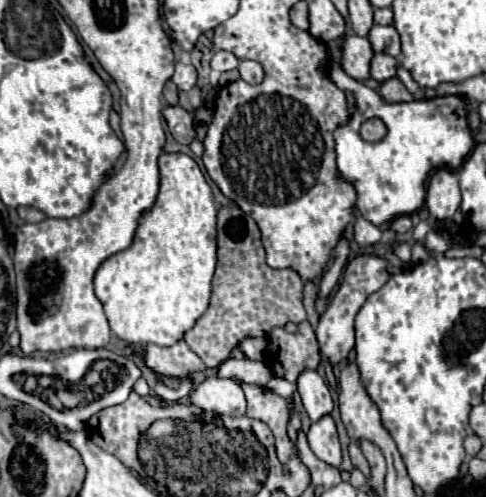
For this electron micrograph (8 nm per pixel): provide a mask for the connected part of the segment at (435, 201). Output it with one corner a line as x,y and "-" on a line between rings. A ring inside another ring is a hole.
440,168
428,184
426,194
426,208
430,218
434,220
448,220
460,208
460,188
458,188
458,174
450,172
448,168

